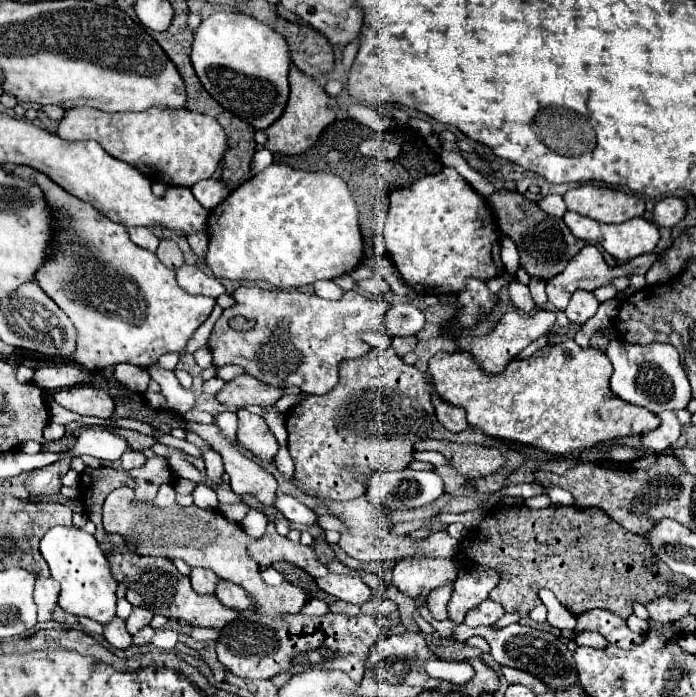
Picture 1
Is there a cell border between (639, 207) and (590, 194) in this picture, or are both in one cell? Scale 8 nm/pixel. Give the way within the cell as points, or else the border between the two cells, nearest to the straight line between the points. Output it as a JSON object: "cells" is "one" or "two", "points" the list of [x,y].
{"cells":"one","points":[[612,204]]}

